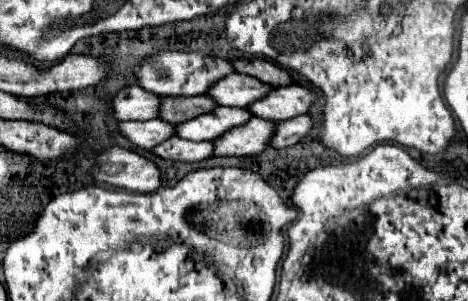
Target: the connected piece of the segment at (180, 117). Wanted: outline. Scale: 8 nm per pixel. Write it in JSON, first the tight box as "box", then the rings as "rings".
{"box":[161,94,217,124],"rings":[[[209,94],[191,96],[191,98],[167,96],[161,98],[161,120],[167,120],[171,124],[181,124],[205,112],[211,112],[213,108],[217,108],[217,102]]]}

